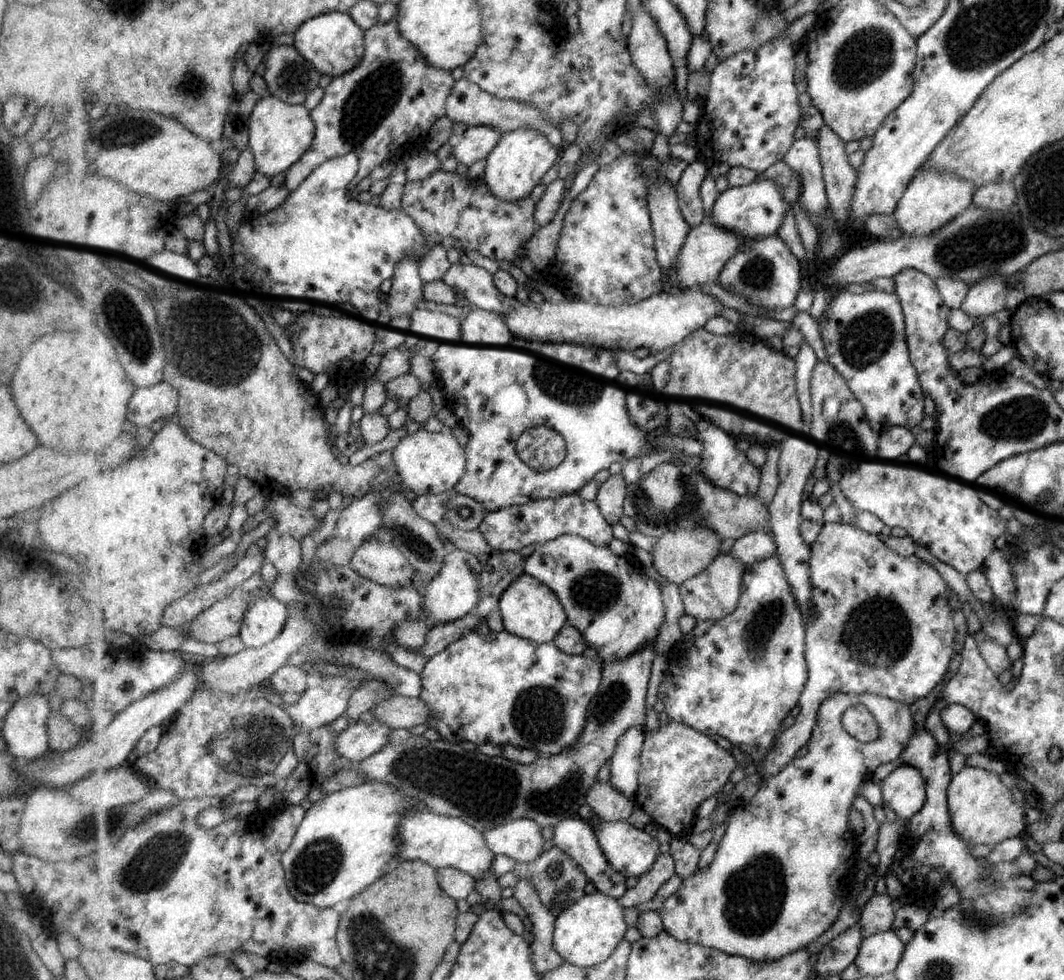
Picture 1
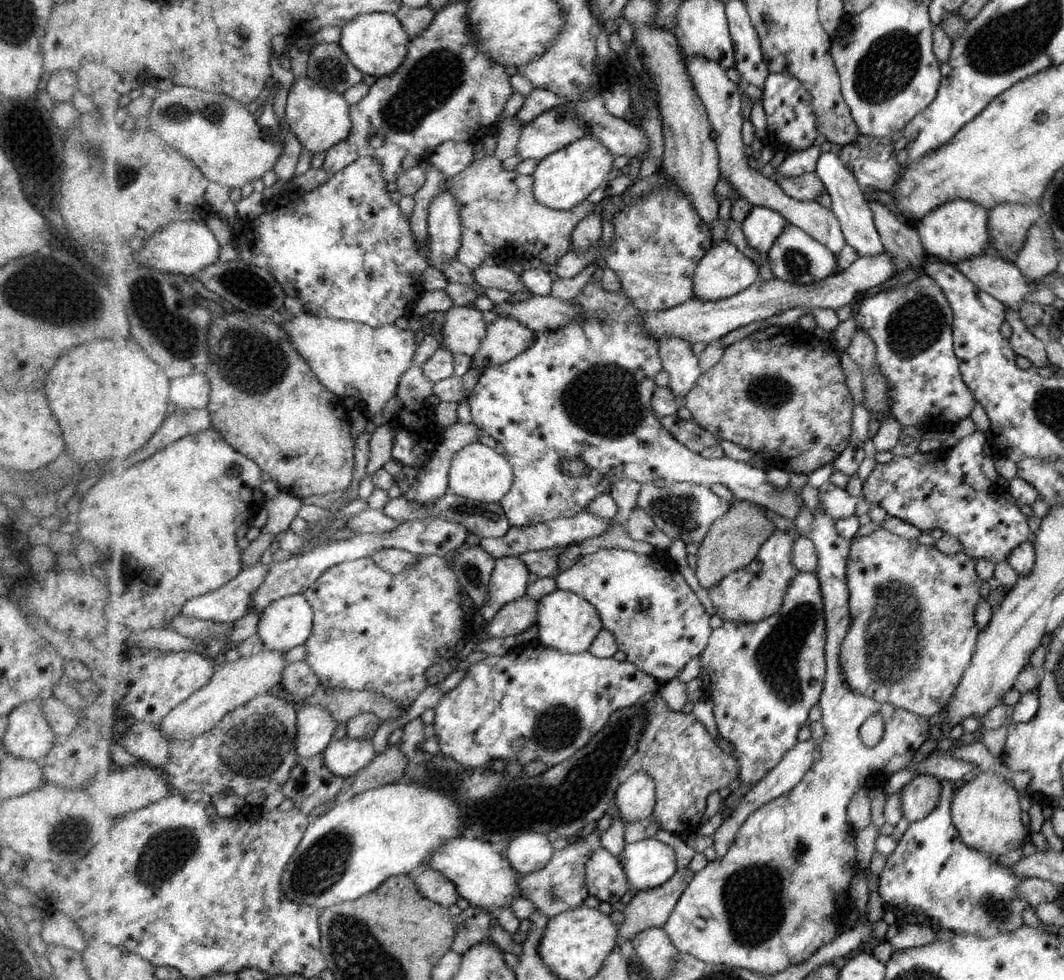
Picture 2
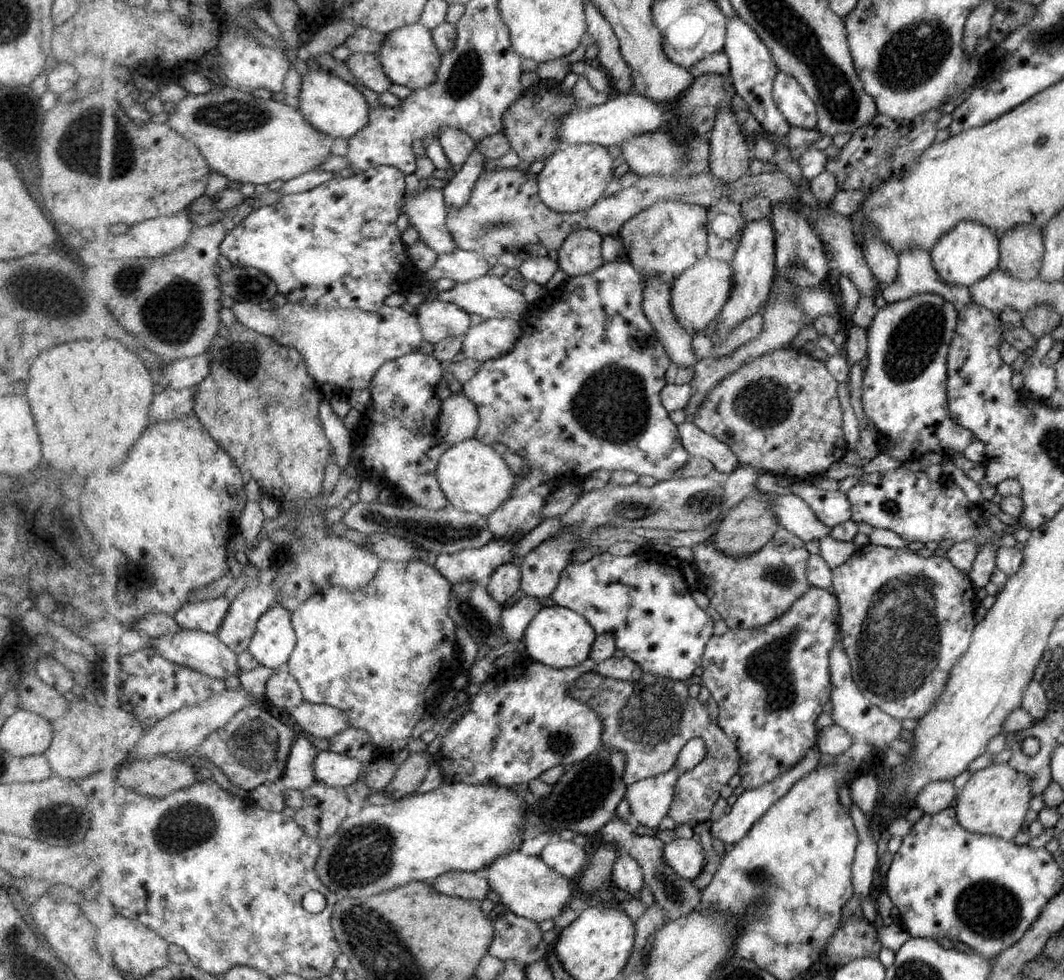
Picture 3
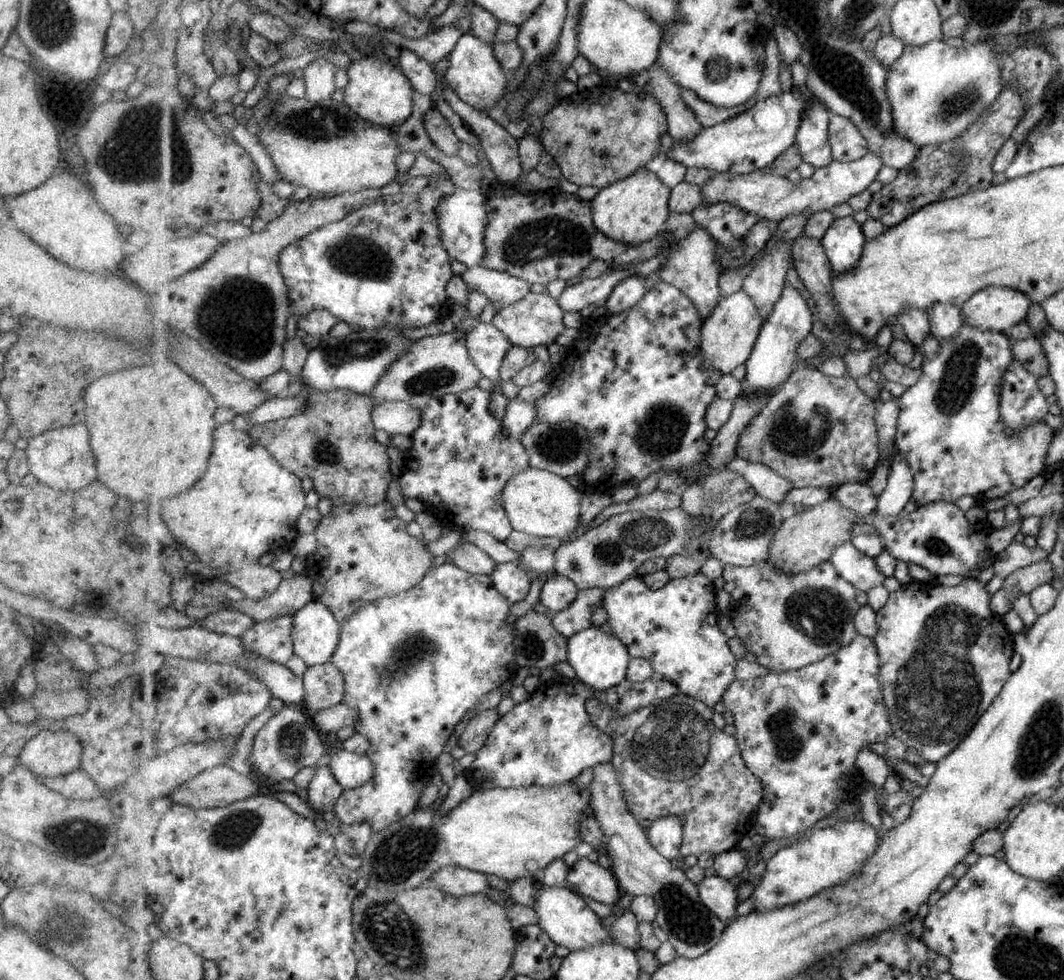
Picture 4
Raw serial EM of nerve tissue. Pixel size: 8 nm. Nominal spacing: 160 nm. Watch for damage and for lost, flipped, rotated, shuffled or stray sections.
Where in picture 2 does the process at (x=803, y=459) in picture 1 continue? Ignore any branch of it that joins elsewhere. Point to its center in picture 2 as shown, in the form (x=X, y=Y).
(x=783, y=890)

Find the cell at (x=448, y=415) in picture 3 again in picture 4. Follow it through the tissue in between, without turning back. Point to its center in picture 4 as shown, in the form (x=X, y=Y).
(x=520, y=415)

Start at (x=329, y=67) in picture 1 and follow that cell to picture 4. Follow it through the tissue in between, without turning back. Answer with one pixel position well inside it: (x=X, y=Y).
(x=474, y=74)

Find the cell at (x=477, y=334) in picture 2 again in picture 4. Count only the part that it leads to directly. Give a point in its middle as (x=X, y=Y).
(x=488, y=345)

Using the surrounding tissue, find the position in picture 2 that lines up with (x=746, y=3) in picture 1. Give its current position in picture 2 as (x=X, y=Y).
(x=788, y=11)

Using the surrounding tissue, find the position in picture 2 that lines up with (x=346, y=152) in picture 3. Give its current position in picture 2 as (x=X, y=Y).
(x=336, y=148)

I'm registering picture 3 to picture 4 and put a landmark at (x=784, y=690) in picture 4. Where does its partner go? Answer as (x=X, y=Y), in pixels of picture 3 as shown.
(x=756, y=648)

